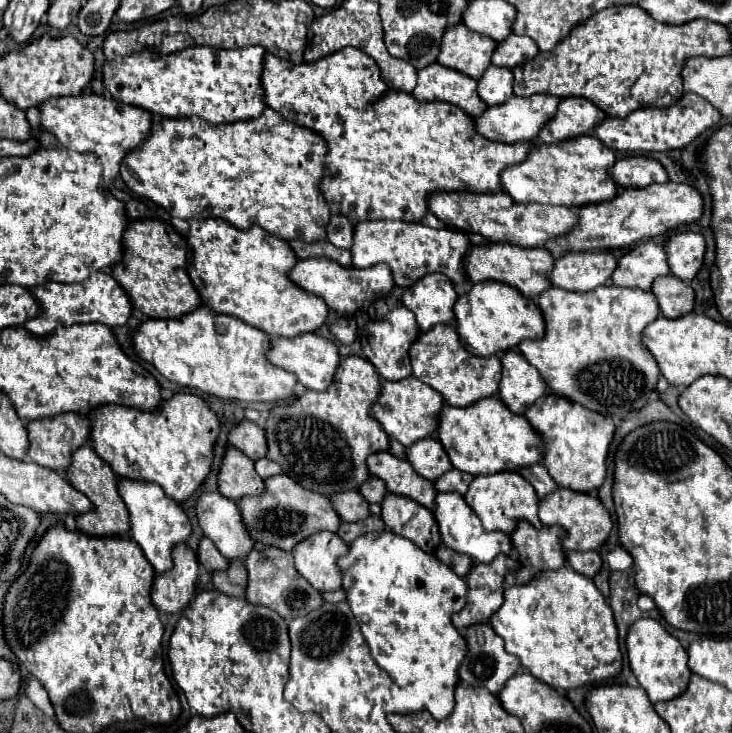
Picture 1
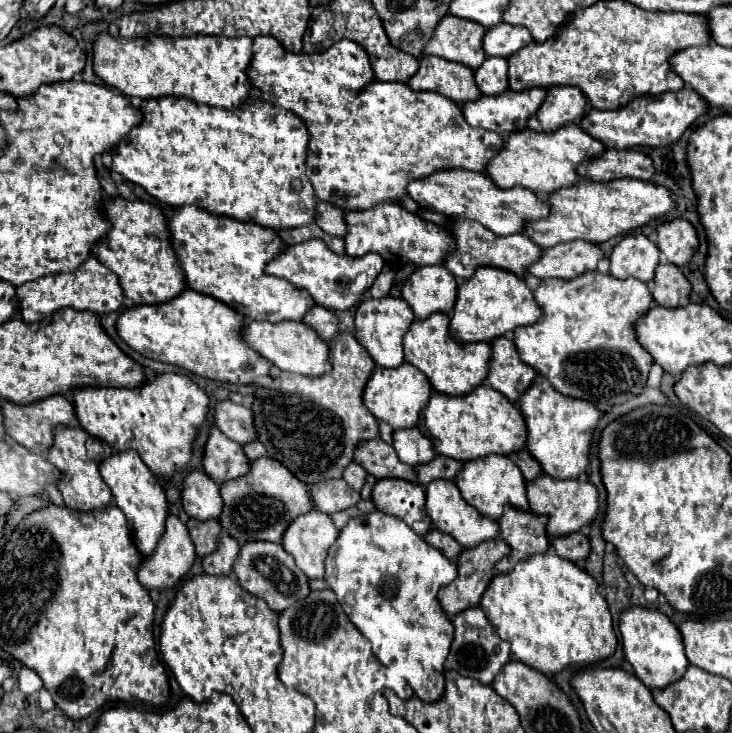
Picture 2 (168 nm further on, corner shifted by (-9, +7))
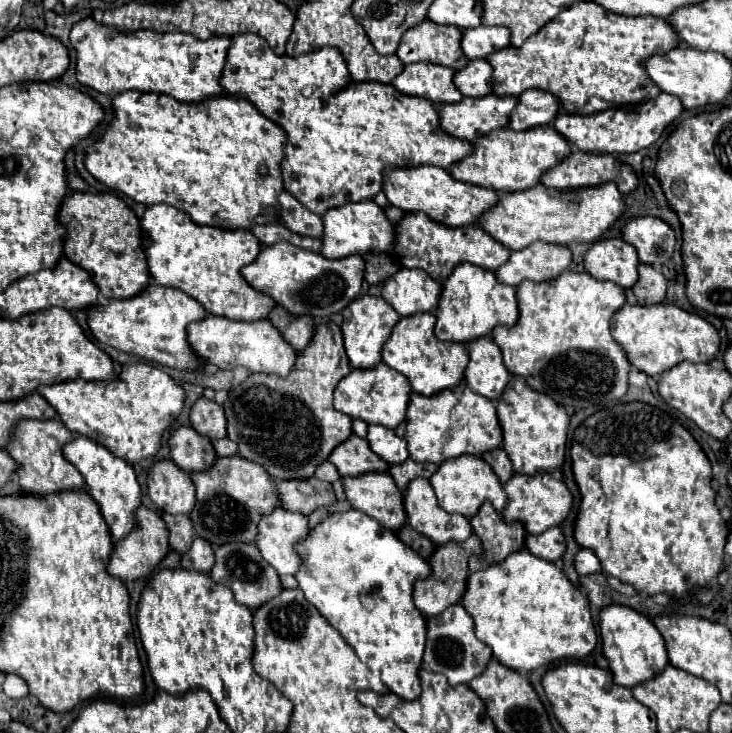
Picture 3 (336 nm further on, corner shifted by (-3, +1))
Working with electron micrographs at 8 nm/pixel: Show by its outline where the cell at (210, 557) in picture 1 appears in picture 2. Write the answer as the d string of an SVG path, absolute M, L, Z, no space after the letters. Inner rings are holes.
M190 518L186 522L186 526L188 526L190 538L192 538L192 544L194 544L198 556L204 556L204 554L216 550L216 536L222 532L220 524L216 524L216 522L196 522L194 518Z

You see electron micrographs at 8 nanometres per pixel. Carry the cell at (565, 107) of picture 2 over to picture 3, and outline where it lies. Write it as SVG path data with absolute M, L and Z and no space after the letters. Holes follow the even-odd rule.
M542 90L522 92L518 102L518 112L510 116L510 128L516 132L552 124L560 112L560 102L554 94Z

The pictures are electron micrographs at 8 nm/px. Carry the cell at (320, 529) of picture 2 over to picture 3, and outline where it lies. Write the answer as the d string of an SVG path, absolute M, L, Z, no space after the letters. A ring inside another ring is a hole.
M276 508L270 516L260 520L258 530L256 546L262 552L262 558L274 566L280 576L296 576L302 566L302 556L298 554L296 544L310 534L308 518L300 512Z

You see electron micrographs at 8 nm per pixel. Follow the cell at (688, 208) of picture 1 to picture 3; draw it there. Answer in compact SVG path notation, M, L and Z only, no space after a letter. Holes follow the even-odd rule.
M614 182L578 190L556 190L538 184L538 188L528 188L528 192L502 196L498 204L482 216L480 226L512 250L528 248L534 242L592 244L600 240L602 234L608 232L626 210L628 206L624 196Z

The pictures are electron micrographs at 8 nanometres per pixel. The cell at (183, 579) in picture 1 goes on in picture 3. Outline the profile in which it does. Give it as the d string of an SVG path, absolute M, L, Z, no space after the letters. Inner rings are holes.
M140 508L138 510L138 524L140 524L140 528L136 532L132 532L126 540L116 542L114 556L110 558L110 574L124 580L124 582L136 582L140 578L148 578L156 570L156 566L166 558L166 554L170 552L168 528L158 512L148 510L148 508Z

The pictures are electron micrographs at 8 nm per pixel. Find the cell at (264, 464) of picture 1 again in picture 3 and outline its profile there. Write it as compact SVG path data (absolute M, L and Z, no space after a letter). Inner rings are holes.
M228 438L212 440L212 444L214 444L214 448L216 448L216 452L220 456L234 456L234 454L238 454L238 446L232 440L228 440Z

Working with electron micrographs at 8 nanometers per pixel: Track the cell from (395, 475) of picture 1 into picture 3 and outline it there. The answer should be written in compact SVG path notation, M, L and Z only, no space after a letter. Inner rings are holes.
M352 436L350 440L342 442L332 454L330 462L338 468L340 476L362 476L368 472L388 472L388 464L372 452L368 442L360 436Z

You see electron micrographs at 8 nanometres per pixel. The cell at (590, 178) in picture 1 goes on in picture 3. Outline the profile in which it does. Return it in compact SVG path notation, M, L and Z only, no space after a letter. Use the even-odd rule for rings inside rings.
M546 124L542 128L530 128L530 132L514 132L510 128L494 130L482 136L482 140L476 140L474 146L476 152L472 156L466 156L466 160L454 164L454 168L450 168L450 174L456 180L484 186L496 192L522 192L534 188L540 184L540 178L546 170L554 168L572 154L570 142Z

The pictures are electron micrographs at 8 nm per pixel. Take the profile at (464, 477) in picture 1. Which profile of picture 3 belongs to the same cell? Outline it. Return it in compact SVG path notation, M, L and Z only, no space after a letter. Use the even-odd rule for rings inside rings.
M406 460L402 464L390 466L390 476L394 478L394 482L398 484L400 490L406 490L406 486L414 478L426 478L426 480L430 480L436 470L438 470L438 464L418 464L414 460Z

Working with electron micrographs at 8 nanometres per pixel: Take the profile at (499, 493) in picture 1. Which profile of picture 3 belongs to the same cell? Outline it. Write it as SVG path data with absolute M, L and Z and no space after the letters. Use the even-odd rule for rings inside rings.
M462 456L462 460L450 460L450 464L442 464L438 468L438 472L430 478L430 484L432 484L434 492L436 492L438 504L446 512L462 514L464 518L476 516L480 512L480 506L486 500L492 502L492 506L498 512L502 512L506 508L506 504L508 504L502 482L498 480L498 476L490 468L490 464L486 464L486 460L482 460L480 456Z

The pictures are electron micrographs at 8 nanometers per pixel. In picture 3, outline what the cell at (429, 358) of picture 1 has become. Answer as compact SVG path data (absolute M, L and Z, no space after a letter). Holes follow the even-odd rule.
M420 312L408 318L400 318L396 328L392 330L392 336L382 348L382 360L390 368L404 374L410 380L412 390L424 396L434 396L442 390L458 386L464 380L464 370L470 362L464 344L442 344L442 340L434 336L434 324L436 316L432 312Z

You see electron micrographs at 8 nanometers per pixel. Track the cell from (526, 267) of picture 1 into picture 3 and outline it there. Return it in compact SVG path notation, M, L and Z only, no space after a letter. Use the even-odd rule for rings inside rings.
M408 212L402 222L396 224L398 228L398 248L394 250L398 260L406 268L420 268L426 270L434 280L444 282L452 270L462 264L470 262L482 266L486 270L498 270L502 264L508 262L512 250L504 244L498 244L490 234L486 234L480 226L446 226L442 222L430 220L424 212Z

